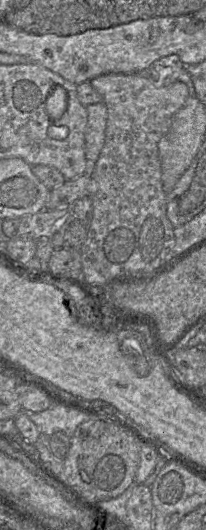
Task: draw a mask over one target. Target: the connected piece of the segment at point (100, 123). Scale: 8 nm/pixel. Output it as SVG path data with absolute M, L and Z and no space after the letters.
M103 102L90 104L86 108L88 120L85 130L86 167L84 175L91 177L105 143L108 113L106 105Z

